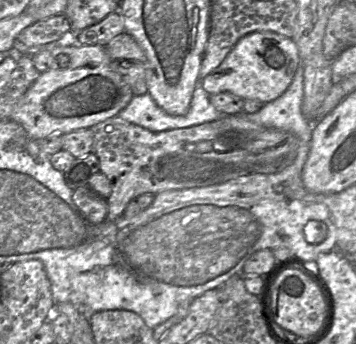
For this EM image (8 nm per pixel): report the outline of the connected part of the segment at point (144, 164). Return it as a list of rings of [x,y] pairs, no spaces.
[[[242,113],[225,115],[218,120],[192,127],[161,132],[152,132],[118,116],[89,129],[94,135],[93,152],[99,159],[100,171],[112,183],[112,193],[107,199],[106,220],[109,221],[122,217],[128,203],[141,194],[211,186],[254,174],[279,173],[295,161],[299,147],[299,140],[292,133],[258,125],[246,119]]]

